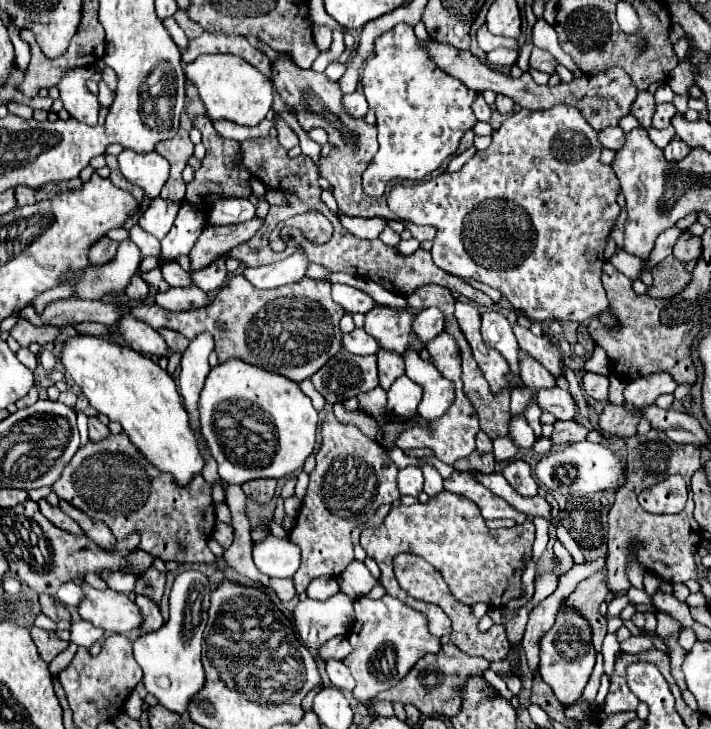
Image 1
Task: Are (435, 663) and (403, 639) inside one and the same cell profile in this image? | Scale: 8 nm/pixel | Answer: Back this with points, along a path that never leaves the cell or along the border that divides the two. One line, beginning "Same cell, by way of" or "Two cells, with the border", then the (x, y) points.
Two cells, with the border (374, 699), (381, 692), (396, 686), (425, 654), (437, 654), (442, 646)

